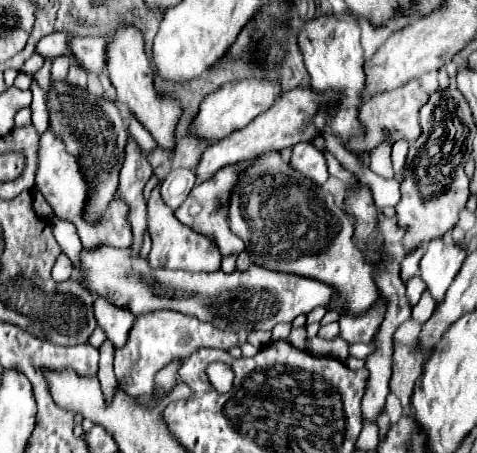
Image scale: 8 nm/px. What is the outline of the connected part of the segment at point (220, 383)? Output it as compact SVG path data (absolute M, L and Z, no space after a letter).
M213 363L207 369L207 375L209 375L209 381L213 381L213 387L219 393L229 391L231 385L233 385L233 371L227 365L223 365L223 363Z

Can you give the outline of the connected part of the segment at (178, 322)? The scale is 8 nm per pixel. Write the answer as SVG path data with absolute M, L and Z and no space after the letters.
M153 311L139 315L125 347L115 349L115 375L127 395L143 399L153 393L155 375L167 367L167 363L183 363L183 359L187 359L199 347L231 349L235 345L239 345L239 337L233 331L219 331L217 327L211 327L211 323L203 323L179 311Z

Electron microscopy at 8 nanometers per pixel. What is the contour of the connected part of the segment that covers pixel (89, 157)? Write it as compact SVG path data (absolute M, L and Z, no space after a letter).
M51 81L47 91L47 111L49 129L63 139L67 153L77 159L87 181L89 201L85 207L85 219L89 223L99 221L117 193L119 171L123 167L123 147L129 139L129 129L121 117L117 101L107 95L89 95L87 89L69 85L67 81Z

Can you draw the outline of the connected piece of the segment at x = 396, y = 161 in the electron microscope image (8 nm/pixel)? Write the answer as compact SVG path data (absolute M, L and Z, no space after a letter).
M399 139L395 145L393 145L393 169L395 169L395 179L401 181L401 169L403 169L403 163L405 163L405 157L407 157L407 147L409 147L409 141L407 139Z

